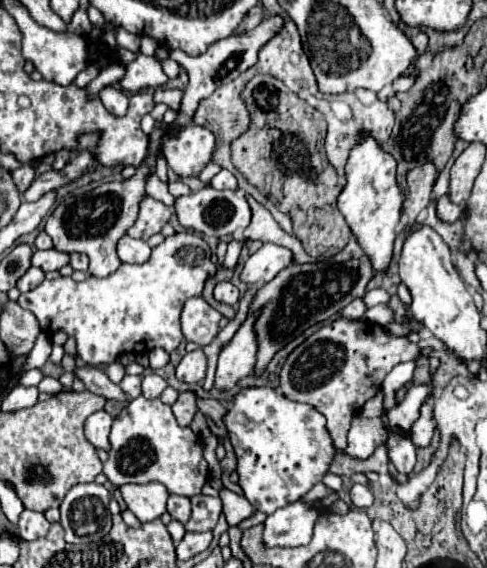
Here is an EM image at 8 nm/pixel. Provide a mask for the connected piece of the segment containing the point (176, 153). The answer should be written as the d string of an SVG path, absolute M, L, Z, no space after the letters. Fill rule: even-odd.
M196 124L168 131L163 138L162 151L168 166L178 176L198 176L210 162L214 150L214 134Z

